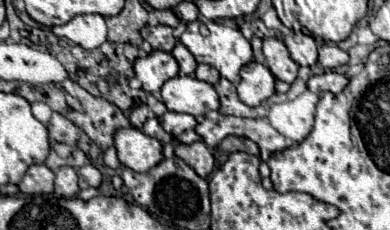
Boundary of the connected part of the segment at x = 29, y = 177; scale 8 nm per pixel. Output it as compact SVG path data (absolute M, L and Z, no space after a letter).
M34 164L24 174L18 184L24 194L52 194L54 192L54 172L46 164Z

